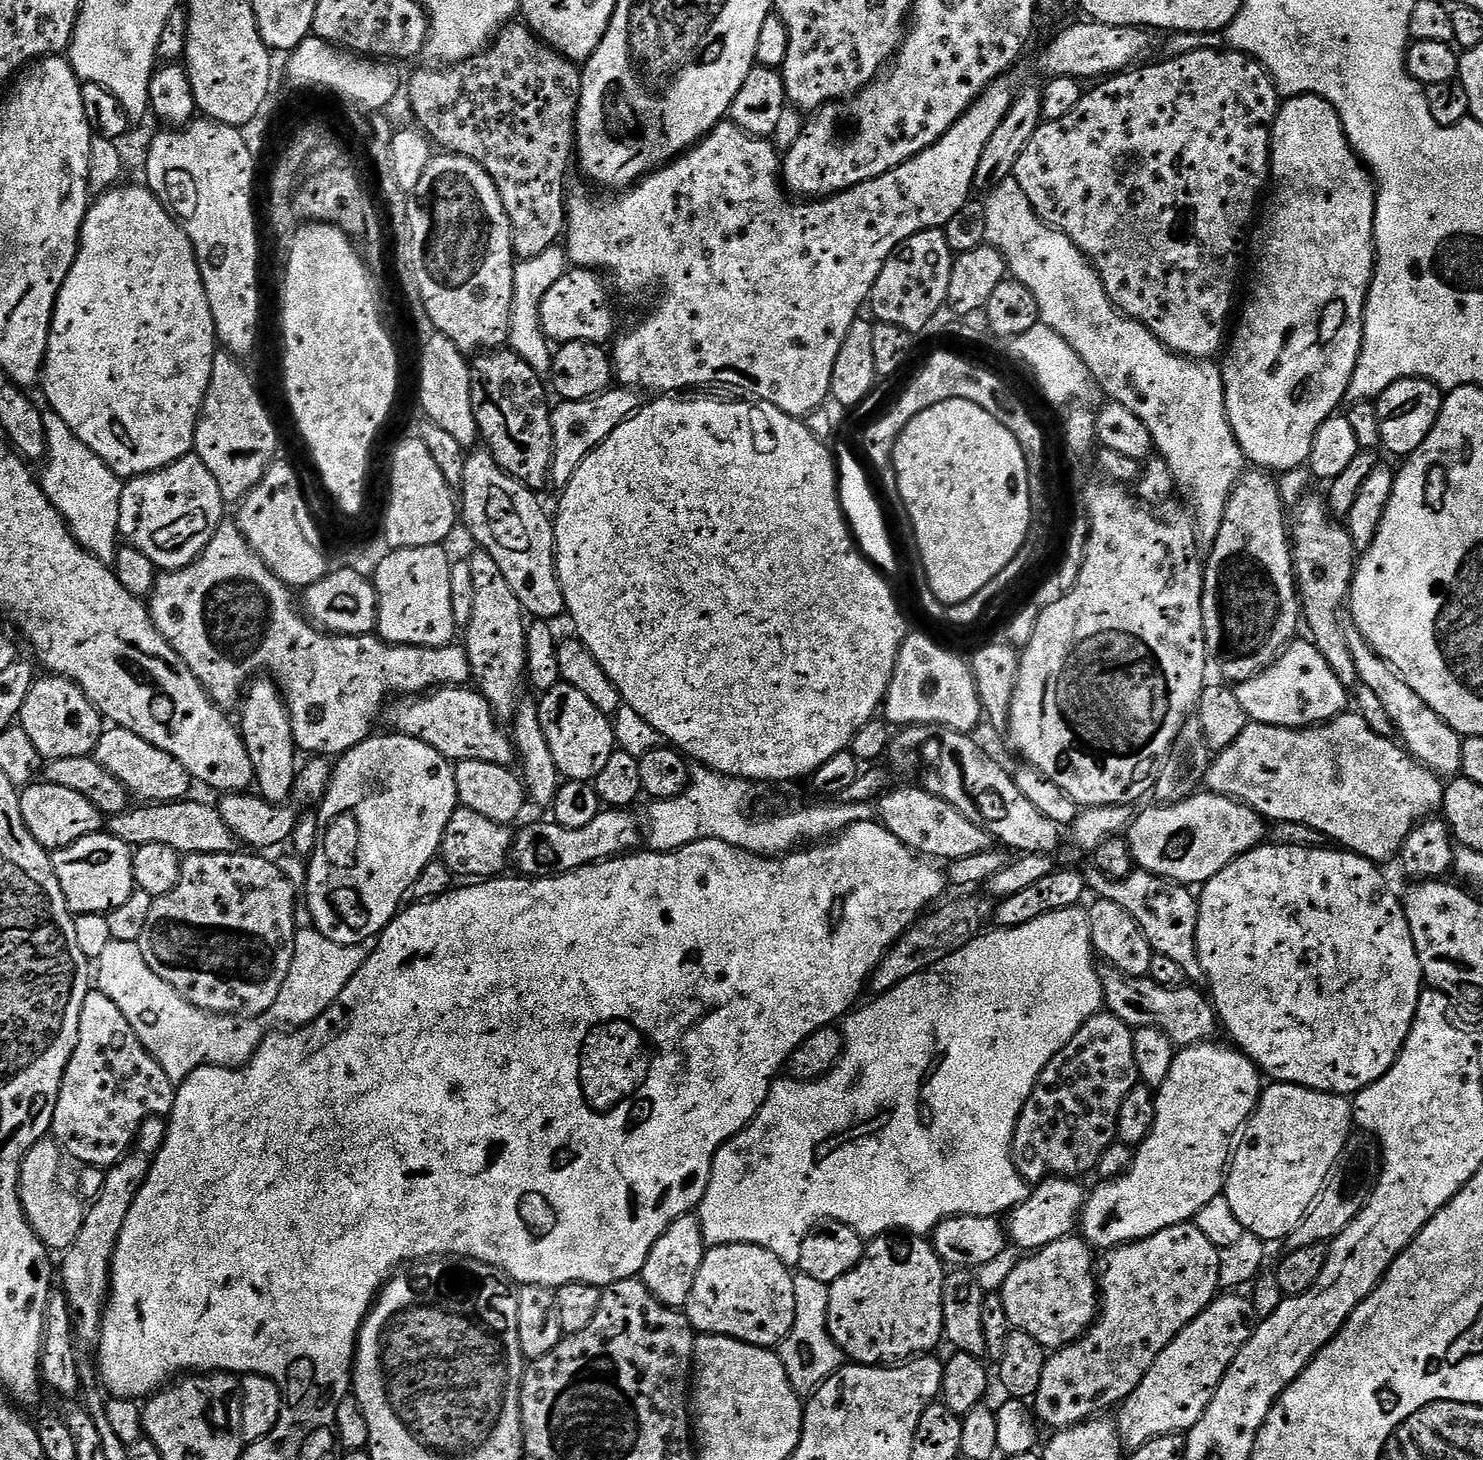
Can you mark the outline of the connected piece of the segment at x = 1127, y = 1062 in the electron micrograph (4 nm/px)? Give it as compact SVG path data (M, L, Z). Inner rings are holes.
M1101 1010L1097 1012L1096 1015L1091 1016L1091 1018L1080 1027L1078 1034L1074 1034L1074 1038L1070 1038L1070 1042L1066 1042L1066 1046L1062 1046L1062 1050L1058 1050L1058 1054L1054 1054L1054 1058L1050 1058L1046 1070L1042 1070L1042 1074L1038 1078L1038 1082L1026 1102L1026 1106L1018 1118L1016 1129L1014 1130L1014 1138L1012 1139L1012 1161L1018 1170L1018 1174L1021 1178L1027 1180L1029 1185L1035 1186L1039 1184L1040 1181L1054 1176L1084 1178L1087 1172L1091 1173L1093 1169L1095 1169L1096 1163L1102 1158L1102 1154L1114 1143L1116 1140L1118 1110L1122 1110L1122 1101L1126 1098L1126 1094L1130 1094L1130 1090L1140 1080L1138 1066L1134 1062L1134 1038L1132 1037L1132 1033L1133 1029L1129 1028L1126 1022L1119 1020L1112 1012Z

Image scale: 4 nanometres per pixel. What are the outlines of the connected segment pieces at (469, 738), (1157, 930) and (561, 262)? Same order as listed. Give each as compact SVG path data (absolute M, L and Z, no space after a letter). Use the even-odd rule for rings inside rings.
M441 686L411 700L393 701L382 720L393 733L421 739L451 762L473 760L508 766L514 760L509 733L500 729L501 721L494 715L488 699L472 686Z
M1095 866L1086 872L1086 884L1092 888L1101 900L1118 902L1134 922L1146 934L1146 942L1150 942L1155 954L1166 954L1177 966L1182 966L1185 977L1192 982L1204 980L1204 971L1196 949L1196 931L1198 930L1198 910L1200 905L1191 887L1175 884L1172 880L1164 880L1143 870L1133 870L1124 880L1112 880L1102 874Z
M557 246L546 250L546 254L538 254L538 258L520 260L514 274L514 294L512 295L512 325L508 331L508 344L511 351L517 352L523 360L535 370L546 374L552 368L553 345L544 331L540 329L540 307L542 298L546 298L546 290L562 278L569 267L568 257L563 247Z

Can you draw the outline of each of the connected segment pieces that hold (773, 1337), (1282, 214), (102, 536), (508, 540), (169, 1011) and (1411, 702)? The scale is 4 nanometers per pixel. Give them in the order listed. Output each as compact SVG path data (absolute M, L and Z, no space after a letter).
M723 1244L717 1248L709 1247L704 1253L704 1261L698 1270L698 1278L694 1278L694 1290L690 1290L690 1298L686 1305L688 1321L691 1322L693 1329L700 1334L707 1334L709 1336L729 1336L730 1338L741 1340L747 1344L753 1344L759 1348L767 1348L769 1350L775 1349L783 1343L794 1326L795 1296L793 1277L793 1269L787 1268L777 1256L770 1254L770 1250L766 1250L762 1246L754 1246L753 1244Z
M1294 96L1281 103L1276 121L1272 123L1272 141L1270 142L1270 176L1274 183L1270 195L1262 208L1256 232L1256 277L1252 280L1252 289L1244 300L1244 309L1239 309L1238 319L1230 332L1230 339L1223 353L1222 375L1224 377L1224 397L1226 398L1226 414L1230 426L1234 430L1234 438L1244 452L1244 459L1249 465L1272 474L1283 474L1307 465L1308 455L1314 446L1314 434L1326 422L1328 417L1337 411L1340 403L1345 403L1350 378L1354 374L1354 366L1358 362L1358 354L1362 346L1362 330L1364 329L1364 303L1368 297L1368 287L1372 281L1372 269L1376 267L1376 249L1372 239L1374 230L1374 210L1376 209L1376 185L1372 173L1368 171L1357 149L1348 145L1342 122L1330 106L1317 96Z
M51 410L44 412L44 425L46 426L46 438L48 439L48 458L43 461L44 476L42 475L42 487L44 493L50 498L50 502L60 511L62 518L66 521L72 530L73 538L82 545L90 555L96 556L99 560L112 562L116 559L116 549L118 547L118 537L120 536L120 499L122 498L122 490L124 484L121 477L114 474L114 470L110 470L110 466L106 466L106 462L102 462L102 458L98 458L98 454L94 454L94 450L90 450L77 436L70 430L70 426L66 426L66 422L62 422L62 418L56 412Z
M472 450L467 453L464 461L462 477L462 524L468 527L468 532L477 540L479 547L498 562L498 570L510 582L510 590L514 590L514 598L524 607L529 617L538 620L555 621L555 616L564 616L564 595L559 578L556 577L556 534L553 521L544 513L540 500L533 489L518 482L498 462L494 462L492 453L487 450Z
M314 927L297 931L290 974L286 974L286 982L282 982L282 990L278 990L274 1006L270 1006L263 1016L225 1016L186 1002L186 998L182 998L182 994L178 994L170 982L162 982L162 978L158 978L158 974L146 966L146 958L142 958L137 942L113 939L95 965L94 980L100 983L97 984L99 991L104 992L106 998L110 998L110 1002L122 1010L122 1014L126 1014L126 1022L130 1022L134 1034L138 1034L144 1049L178 1086L203 1064L213 1064L219 1068L239 1068L247 1064L264 1037L273 1031L272 1020L276 1026L313 1024L336 1001L338 994L342 994L346 982L358 974L365 955L361 945L339 945Z
M1348 630L1345 636L1354 658L1354 666L1358 666L1360 684L1370 686L1370 690L1374 690L1374 695L1382 701L1386 714L1390 714L1390 722L1394 722L1399 743L1413 759L1436 772L1439 777L1455 777L1460 772L1462 762L1460 733L1454 731L1441 716L1434 714L1434 710L1430 710L1430 706L1426 706L1426 702L1422 702L1414 690L1410 690L1407 682L1367 644L1360 632Z

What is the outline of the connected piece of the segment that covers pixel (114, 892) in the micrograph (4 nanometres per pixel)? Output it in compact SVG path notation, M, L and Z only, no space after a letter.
M104 830L65 848L55 849L51 853L52 869L62 886L68 909L73 914L107 914L113 908L122 906L122 902L126 902L126 898L130 898L130 894L136 888L132 853L133 849L129 845L123 844Z

